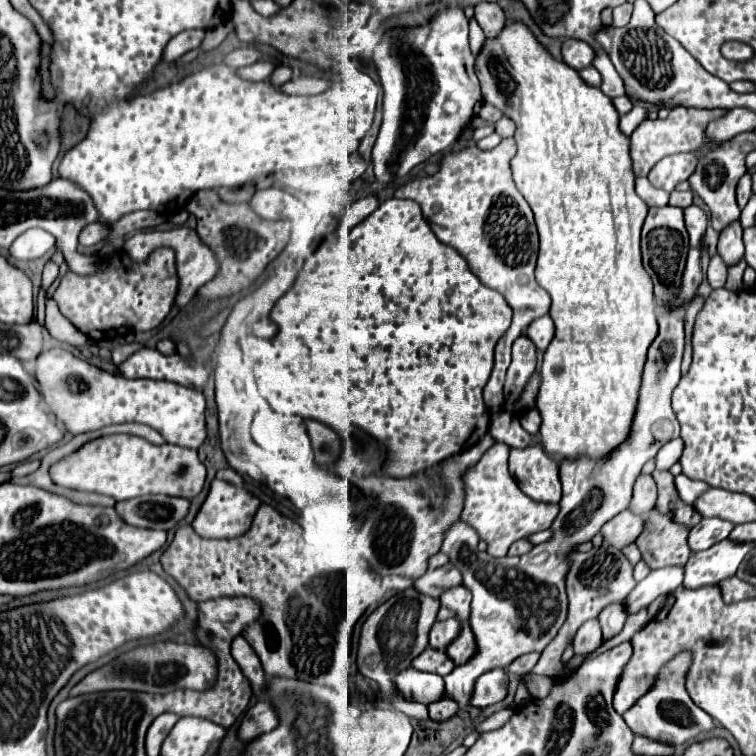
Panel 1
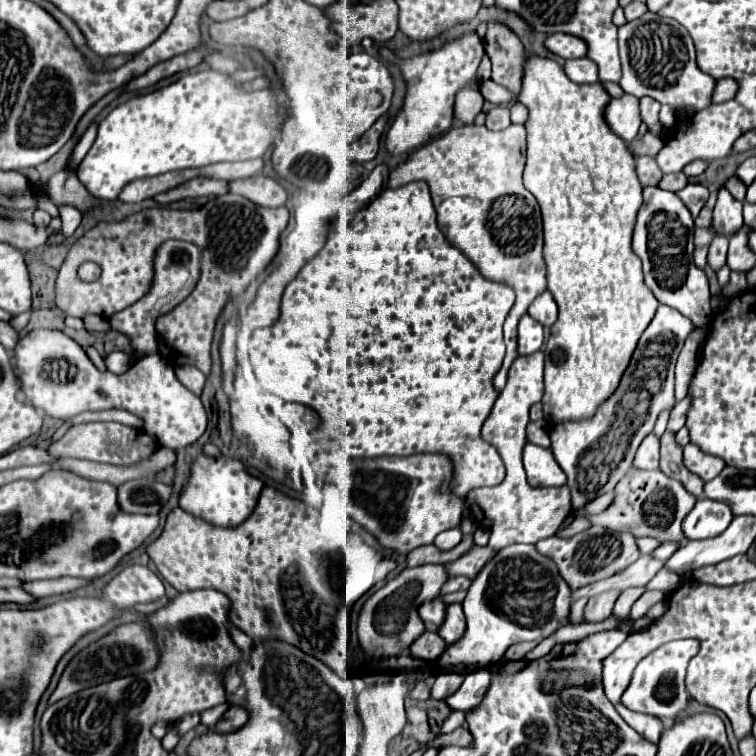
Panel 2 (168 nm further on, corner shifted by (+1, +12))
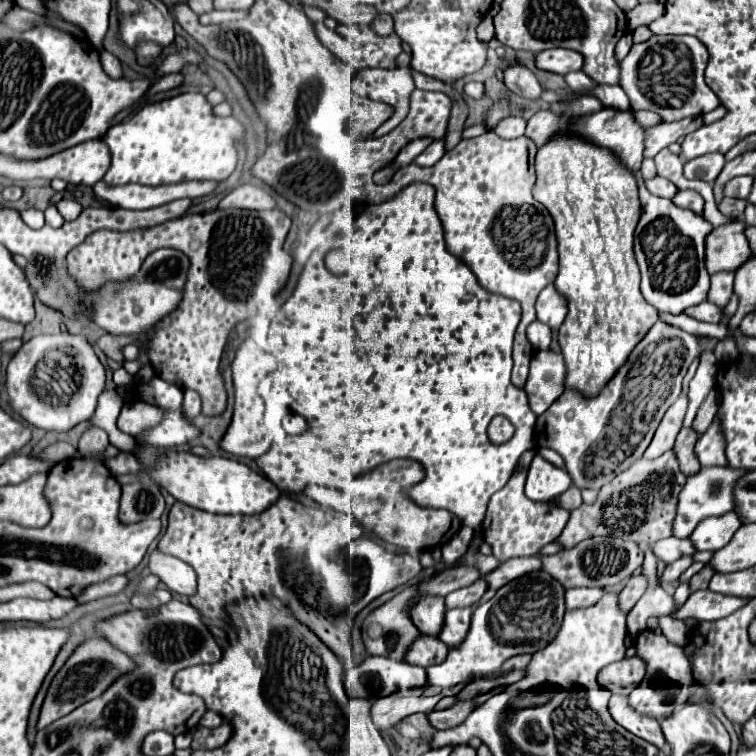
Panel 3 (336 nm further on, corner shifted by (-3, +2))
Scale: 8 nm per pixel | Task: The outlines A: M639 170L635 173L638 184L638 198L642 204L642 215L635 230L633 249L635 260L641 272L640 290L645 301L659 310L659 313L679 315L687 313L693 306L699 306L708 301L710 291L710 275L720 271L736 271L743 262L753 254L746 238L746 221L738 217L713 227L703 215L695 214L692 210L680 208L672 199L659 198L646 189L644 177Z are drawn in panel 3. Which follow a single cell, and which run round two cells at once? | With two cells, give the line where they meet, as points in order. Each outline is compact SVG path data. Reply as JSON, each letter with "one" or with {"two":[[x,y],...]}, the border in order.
{"A":{"two":[[713,227],[704,238],[704,264],[709,275]]}}

